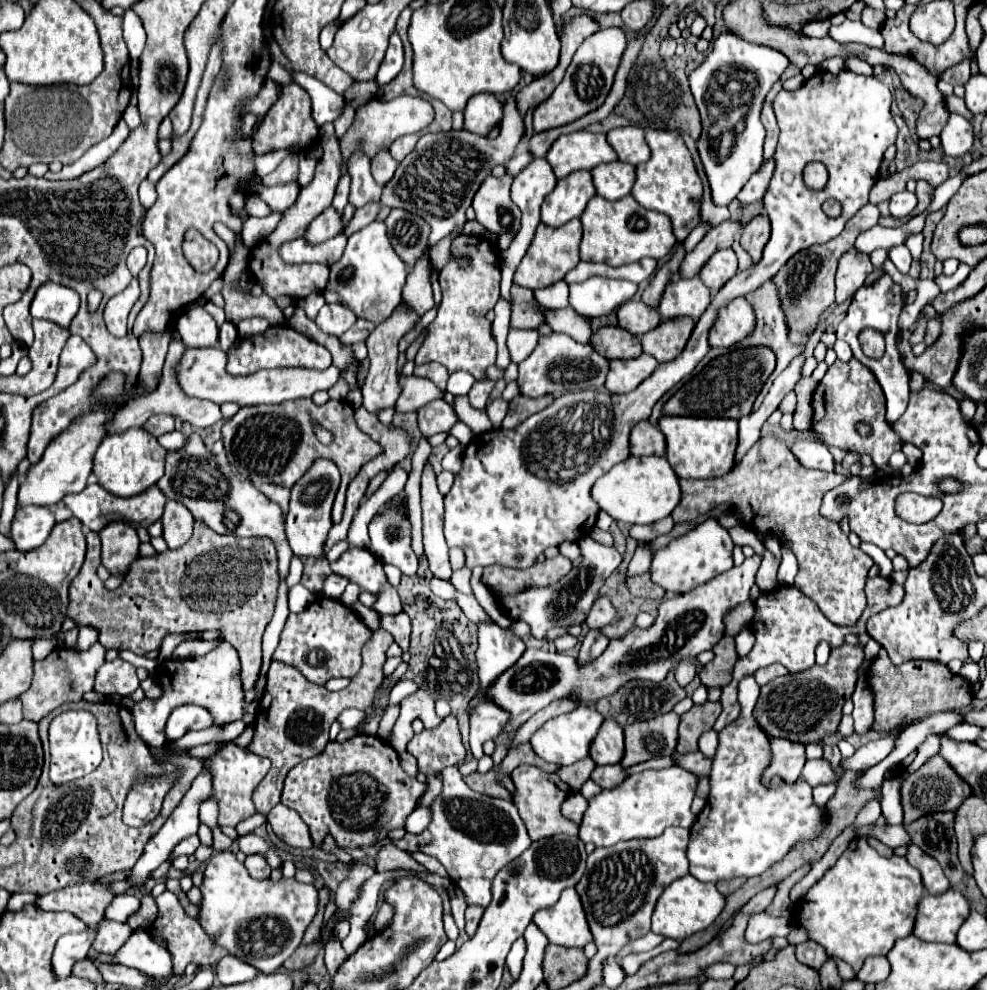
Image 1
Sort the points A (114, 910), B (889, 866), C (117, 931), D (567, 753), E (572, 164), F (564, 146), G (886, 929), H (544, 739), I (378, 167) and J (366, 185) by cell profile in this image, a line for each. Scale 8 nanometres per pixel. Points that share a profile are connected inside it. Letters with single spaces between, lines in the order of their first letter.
A
B G
C
D H
E F
I
J

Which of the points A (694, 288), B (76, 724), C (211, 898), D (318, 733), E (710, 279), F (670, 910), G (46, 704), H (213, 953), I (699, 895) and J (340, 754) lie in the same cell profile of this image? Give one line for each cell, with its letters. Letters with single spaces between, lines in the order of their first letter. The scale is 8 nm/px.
A
B
C
D
E
F I
G
H
J

